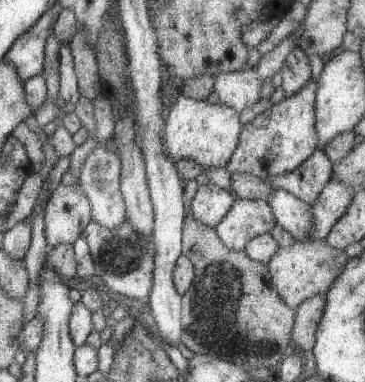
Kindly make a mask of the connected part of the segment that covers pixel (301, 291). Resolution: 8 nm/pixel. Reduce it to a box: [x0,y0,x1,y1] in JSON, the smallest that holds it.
[266,240,348,309]

